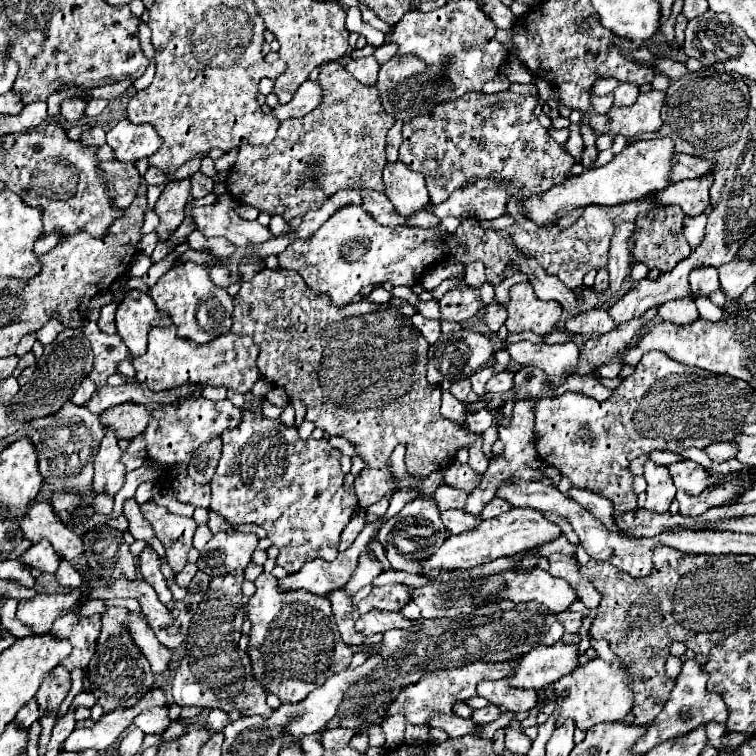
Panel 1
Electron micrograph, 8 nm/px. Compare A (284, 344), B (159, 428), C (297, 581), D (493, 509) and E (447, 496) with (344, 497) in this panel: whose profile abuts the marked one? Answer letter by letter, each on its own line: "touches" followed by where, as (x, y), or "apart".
A: touches (356, 496)
B: touches (234, 427)
C: touches (311, 560)
D: apart
E: apart

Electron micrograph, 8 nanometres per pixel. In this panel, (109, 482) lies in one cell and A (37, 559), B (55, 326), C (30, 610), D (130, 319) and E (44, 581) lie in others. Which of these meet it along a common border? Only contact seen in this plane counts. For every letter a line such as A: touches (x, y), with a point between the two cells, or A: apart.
A: apart
B: apart
C: apart
D: apart
E: apart

